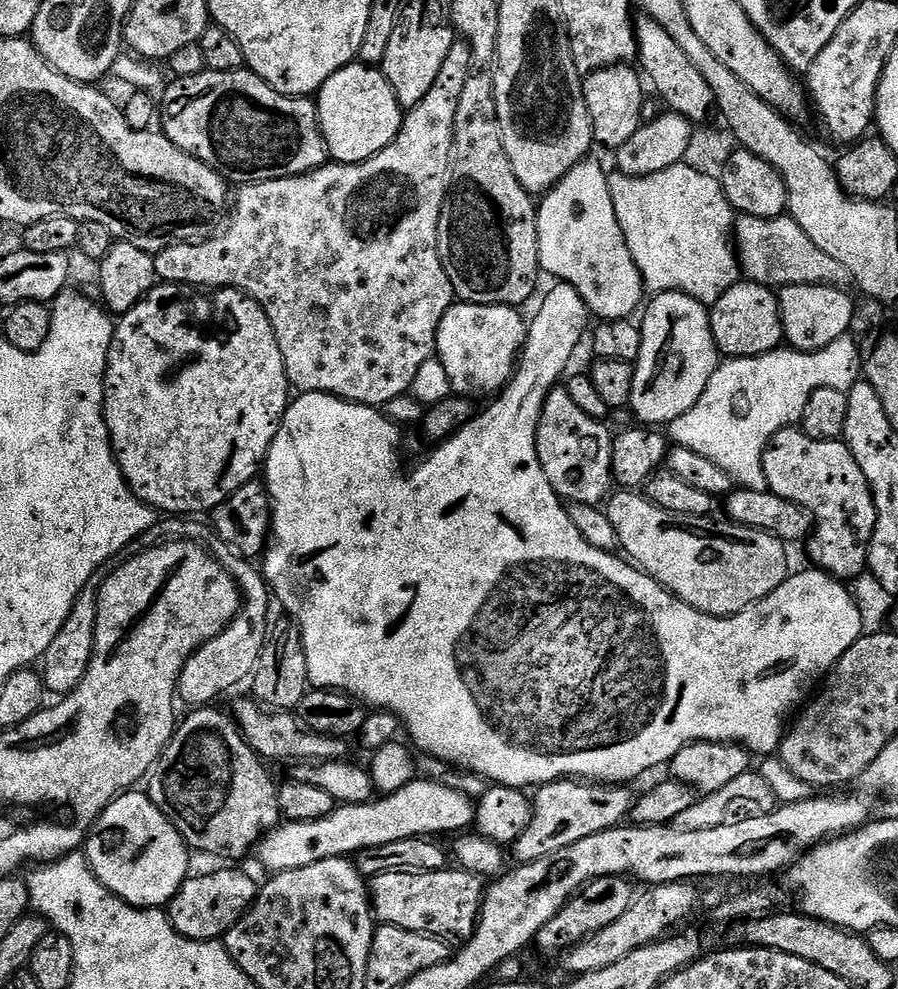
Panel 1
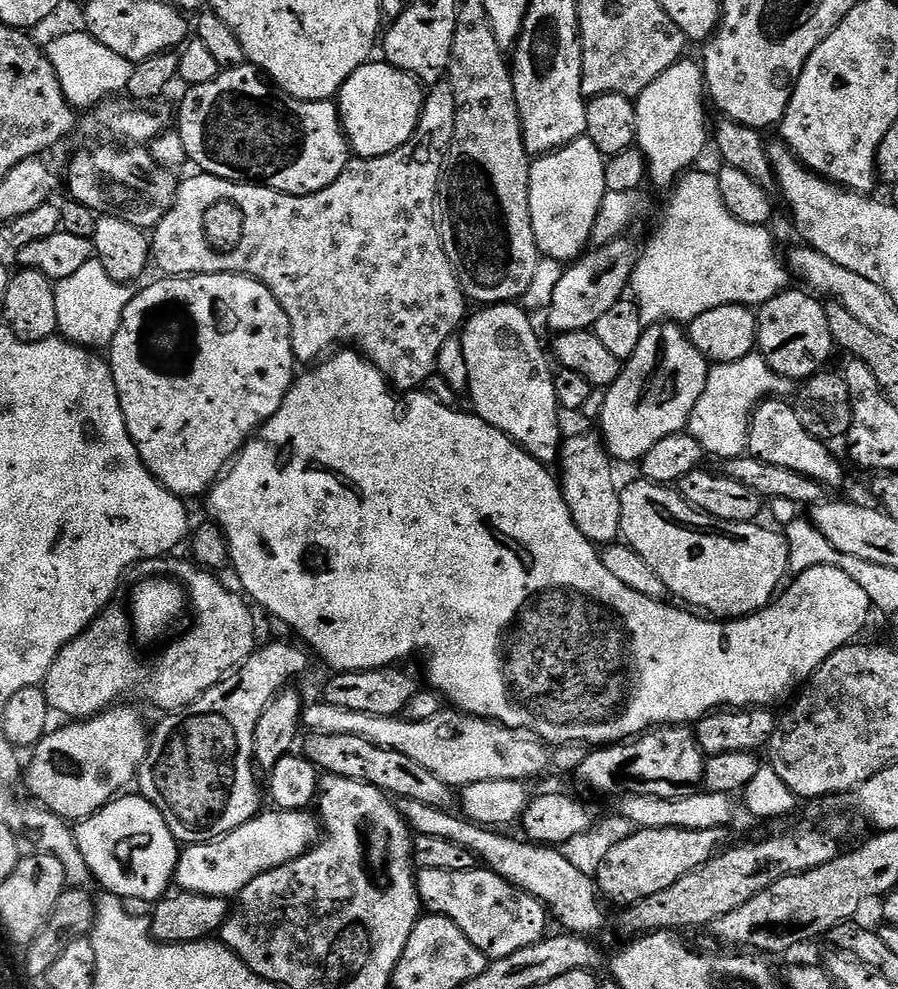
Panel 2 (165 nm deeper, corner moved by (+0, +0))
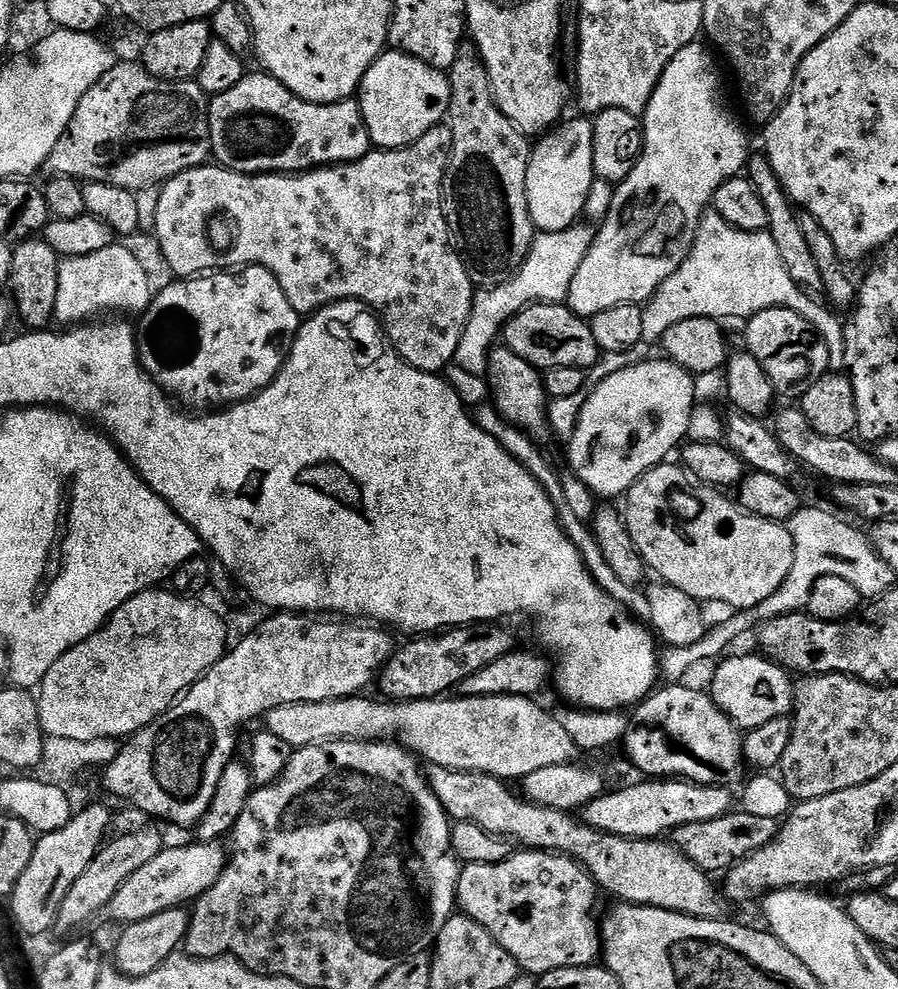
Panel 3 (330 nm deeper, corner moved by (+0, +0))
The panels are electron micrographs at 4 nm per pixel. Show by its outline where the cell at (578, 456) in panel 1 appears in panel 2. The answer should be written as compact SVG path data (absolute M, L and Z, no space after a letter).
M588 432L570 435L560 445L558 459L558 487L564 494L564 502L578 530L596 546L607 546L621 539L620 509L621 489L616 488L614 461L608 455L604 441L599 435L591 436Z

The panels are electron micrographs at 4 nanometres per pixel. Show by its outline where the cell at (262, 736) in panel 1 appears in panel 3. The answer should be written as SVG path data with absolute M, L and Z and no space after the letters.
M437 767L433 773L434 778L430 780L432 792L453 821L482 826L486 834L498 836L524 850L568 856L595 878L596 887L601 893L609 892L617 896L617 901L680 912L683 916L716 918L721 915L721 897L718 892L716 897L708 881L711 880L709 873L690 862L683 852L663 839L627 840L594 830L573 813L531 804L517 789L516 792L512 789L515 787L511 783L497 776L481 772L452 772Z

